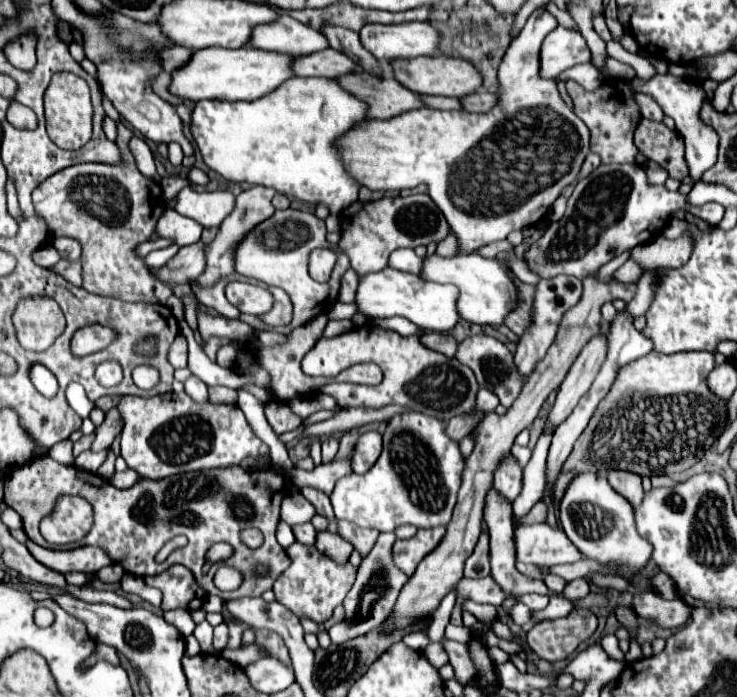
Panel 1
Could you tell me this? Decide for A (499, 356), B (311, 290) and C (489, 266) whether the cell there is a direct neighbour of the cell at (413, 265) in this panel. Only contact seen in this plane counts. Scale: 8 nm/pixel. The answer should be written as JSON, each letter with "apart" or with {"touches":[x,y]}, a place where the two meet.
{"A":"apart","B":"apart","C":{"touches":[423,265]}}

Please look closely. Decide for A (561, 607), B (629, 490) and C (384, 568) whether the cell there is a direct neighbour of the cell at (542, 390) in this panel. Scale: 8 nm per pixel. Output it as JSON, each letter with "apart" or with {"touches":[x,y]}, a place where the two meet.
{"A":"apart","B":"apart","C":{"touches":[398,596]}}

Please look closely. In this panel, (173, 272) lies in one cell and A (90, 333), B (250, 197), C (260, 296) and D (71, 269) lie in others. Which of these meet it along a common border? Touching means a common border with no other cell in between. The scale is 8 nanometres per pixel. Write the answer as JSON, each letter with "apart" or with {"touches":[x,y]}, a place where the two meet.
{"A":"apart","B":{"touches":[206,263]},"C":"apart","D":"apart"}

